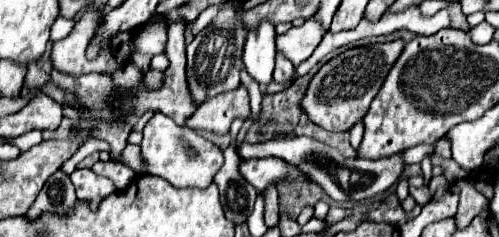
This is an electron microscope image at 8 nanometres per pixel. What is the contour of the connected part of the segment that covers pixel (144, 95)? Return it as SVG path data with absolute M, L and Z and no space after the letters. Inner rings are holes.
M182 18L172 20L168 24L168 40L166 40L166 58L170 60L170 66L164 72L164 82L158 90L146 90L146 82L142 80L136 88L130 90L130 94L122 94L122 90L118 90L114 86L114 80L106 74L86 74L80 78L72 78L60 72L52 72L52 82L58 88L64 88L66 92L74 94L76 104L64 104L64 116L68 116L74 124L80 122L90 122L90 124L98 124L98 122L118 122L118 120L138 120L146 110L154 110L154 112L162 112L166 116L170 116L178 126L184 124L184 120L196 110L190 92L188 92L188 84L186 84L186 44L184 44L184 30L186 30L186 22Z

